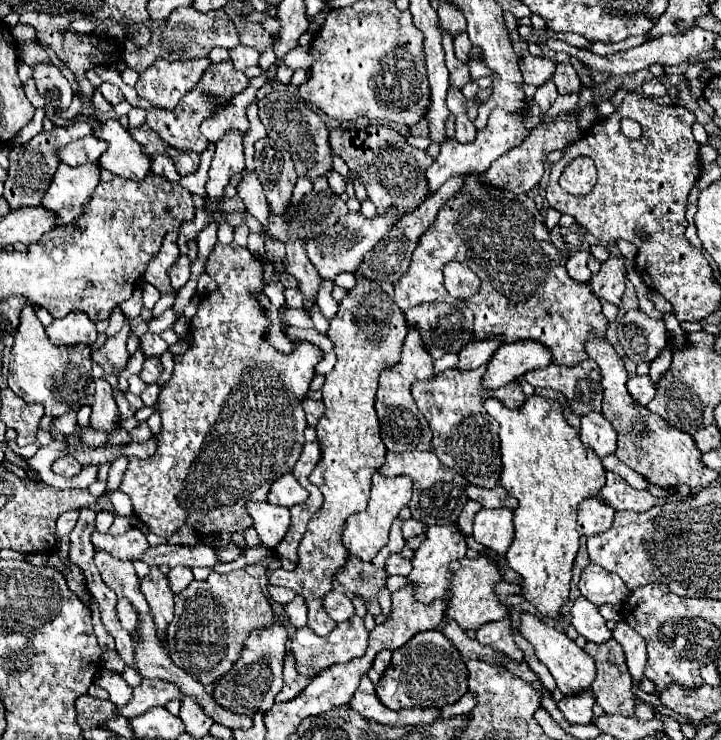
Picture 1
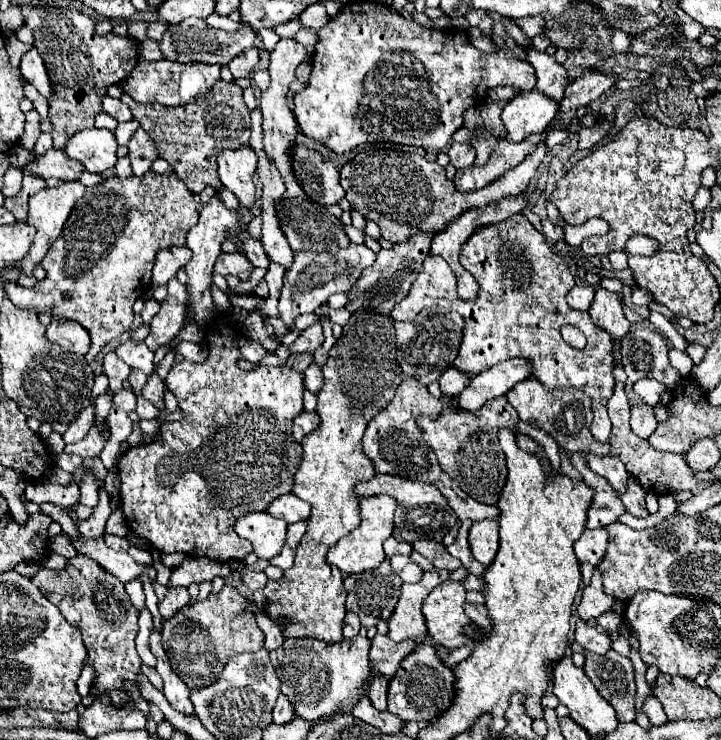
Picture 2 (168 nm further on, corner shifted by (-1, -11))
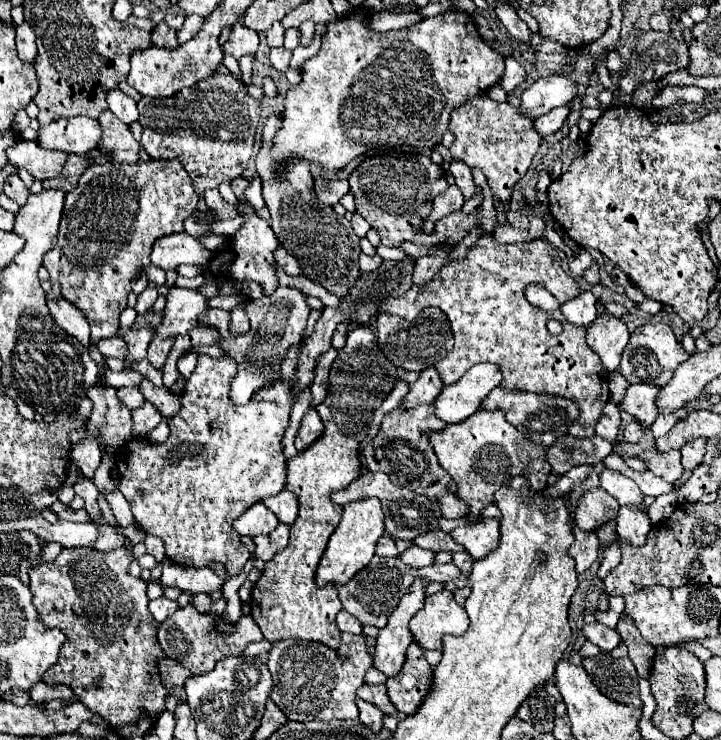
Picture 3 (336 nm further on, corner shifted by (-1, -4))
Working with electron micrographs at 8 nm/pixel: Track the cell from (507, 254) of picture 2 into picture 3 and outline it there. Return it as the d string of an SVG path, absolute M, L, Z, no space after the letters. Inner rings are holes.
M487 234L467 250L465 260L447 264L447 268L441 268L441 272L429 280L429 284L415 284L405 296L383 302L383 310L405 320L413 320L427 306L437 306L447 314L455 346L435 364L445 386L457 382L473 364L497 364L503 372L501 386L505 388L547 392L577 400L581 416L575 422L577 430L571 430L571 434L577 438L591 438L595 436L595 424L603 414L603 406L609 400L607 370L597 352L585 342L583 326L569 324L563 326L559 336L549 334L549 320L559 320L561 324L567 324L567 320L561 310L549 314L533 308L525 300L523 292L531 282L543 284L559 304L579 294L575 278L561 268L559 250L553 244L547 244L547 240L535 240L533 244L499 244Z

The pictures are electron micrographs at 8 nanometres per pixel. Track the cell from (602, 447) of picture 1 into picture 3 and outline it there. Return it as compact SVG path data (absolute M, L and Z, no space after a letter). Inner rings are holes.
M603 468L603 472L599 474L599 480L601 480L601 488L605 492L609 492L613 498L617 498L619 504L639 506L645 510L643 494L641 494L639 486L635 484L635 480L623 476L621 472L611 470L611 468Z

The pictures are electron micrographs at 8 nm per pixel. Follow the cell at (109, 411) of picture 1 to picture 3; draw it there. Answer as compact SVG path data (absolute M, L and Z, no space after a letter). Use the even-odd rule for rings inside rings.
M87 436L87 440L81 438L77 444L73 444L71 460L81 468L85 478L93 478L93 472L101 462L101 450L95 444L95 440Z

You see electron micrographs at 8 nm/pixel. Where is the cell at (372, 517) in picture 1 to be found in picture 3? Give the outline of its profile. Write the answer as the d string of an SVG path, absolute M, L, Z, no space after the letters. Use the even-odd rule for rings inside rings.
M365 498L365 500L357 500L351 502L343 508L343 518L339 522L339 526L335 528L335 532L329 538L327 550L321 556L319 568L317 568L317 584L345 584L349 582L367 562L371 562L371 558L375 556L375 544L377 540L383 536L385 532L385 522L383 522L383 510L381 510L381 502L375 498Z

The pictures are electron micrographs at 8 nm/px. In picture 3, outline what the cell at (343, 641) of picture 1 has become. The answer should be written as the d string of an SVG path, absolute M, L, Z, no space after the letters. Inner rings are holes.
M343 634L337 650L319 644L293 638L273 643L269 652L269 670L273 674L271 700L287 714L289 720L347 720L357 718L357 688L363 684L365 672L371 666L367 654L367 640L363 634Z

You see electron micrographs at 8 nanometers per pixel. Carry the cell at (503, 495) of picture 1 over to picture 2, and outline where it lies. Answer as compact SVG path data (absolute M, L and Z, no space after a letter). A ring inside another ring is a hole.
M415 377L403 379L403 383L399 385L393 401L375 417L369 421L367 431L363 435L363 453L371 459L373 467L377 473L385 473L385 475L399 475L399 477L407 477L407 479L423 479L425 483L435 485L443 497L447 499L447 503L451 503L451 509L455 511L455 515L459 515L459 519L471 519L471 521L481 521L481 519L491 519L491 517L499 517L499 509L495 505L483 505L477 503L475 499L467 497L453 481L451 477L447 477L439 463L435 453L427 447L427 443L423 441L423 435L415 423L417 417L427 415L429 419L437 417L443 411L443 403L439 399L435 399L425 385L421 385Z

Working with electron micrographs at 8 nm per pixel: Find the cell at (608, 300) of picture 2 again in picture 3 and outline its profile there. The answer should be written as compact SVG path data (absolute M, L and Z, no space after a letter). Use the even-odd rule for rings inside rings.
M603 310L603 314L597 314L597 318L587 326L587 344L599 354L607 372L619 370L619 360L627 342L627 324L607 314L607 310Z

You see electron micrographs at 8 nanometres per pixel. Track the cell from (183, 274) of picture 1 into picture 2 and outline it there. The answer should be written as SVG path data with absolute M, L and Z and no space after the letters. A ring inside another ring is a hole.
M171 279L167 287L169 287L167 299L161 301L161 309L151 321L151 333L145 339L151 351L157 351L161 345L173 341L181 327L185 325L185 299L187 299L185 285L179 283L179 279Z

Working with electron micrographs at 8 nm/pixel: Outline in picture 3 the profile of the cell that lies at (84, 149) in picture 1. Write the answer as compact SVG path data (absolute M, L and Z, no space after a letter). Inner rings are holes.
M21 140L15 146L7 148L9 162L25 168L31 176L45 180L57 176L57 172L65 166L67 154L63 152L53 152L53 150L43 150L37 142Z

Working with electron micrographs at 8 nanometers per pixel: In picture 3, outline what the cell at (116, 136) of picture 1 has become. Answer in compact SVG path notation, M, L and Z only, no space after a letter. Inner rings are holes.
M87 116L59 118L45 128L39 128L39 144L47 150L65 154L87 154L99 148L103 130L97 120Z

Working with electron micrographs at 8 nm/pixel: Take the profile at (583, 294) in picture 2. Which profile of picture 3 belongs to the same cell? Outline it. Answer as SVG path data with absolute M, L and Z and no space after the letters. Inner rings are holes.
M583 290L579 296L575 296L573 300L565 302L561 306L561 312L563 312L565 320L569 320L571 324L587 326L597 316L597 306L595 304L597 304L597 298L591 292Z

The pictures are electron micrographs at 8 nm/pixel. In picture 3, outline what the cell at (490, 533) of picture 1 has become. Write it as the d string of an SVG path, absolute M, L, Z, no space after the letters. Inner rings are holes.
M485 518L471 526L455 528L451 532L453 540L463 544L465 550L475 558L481 560L489 556L497 544L499 544L499 520L497 518Z

